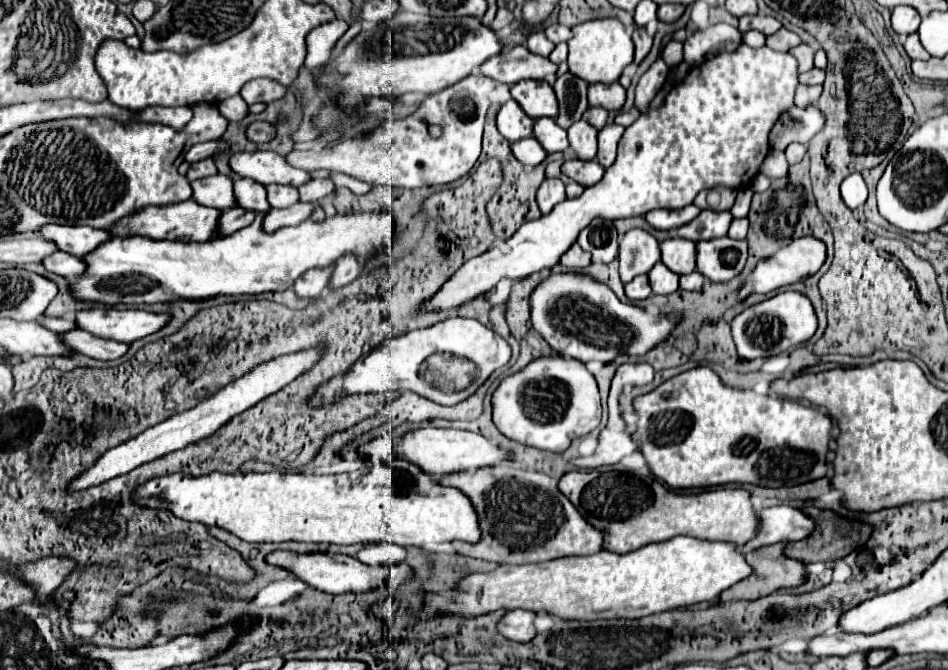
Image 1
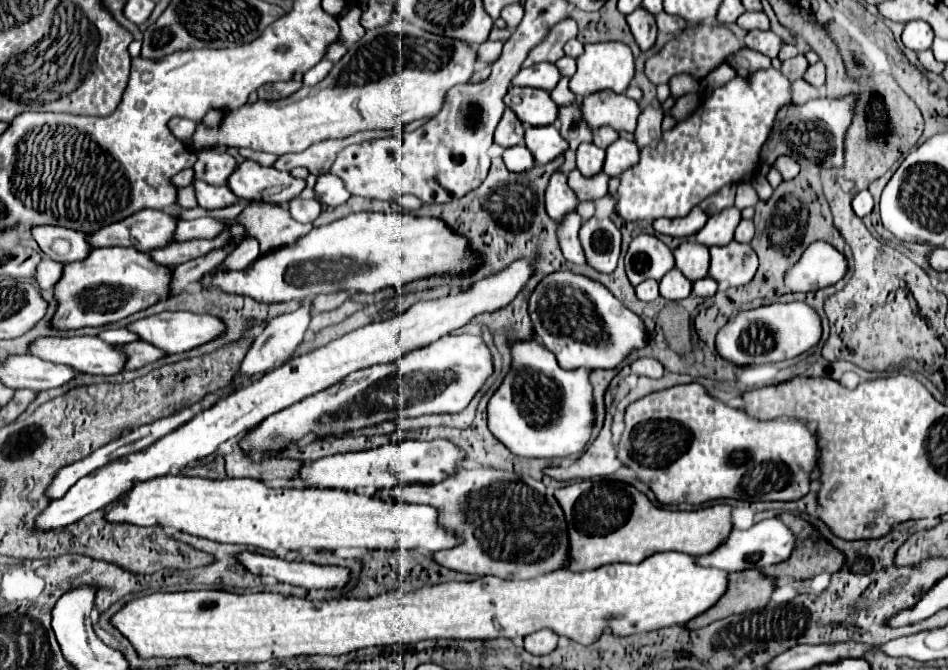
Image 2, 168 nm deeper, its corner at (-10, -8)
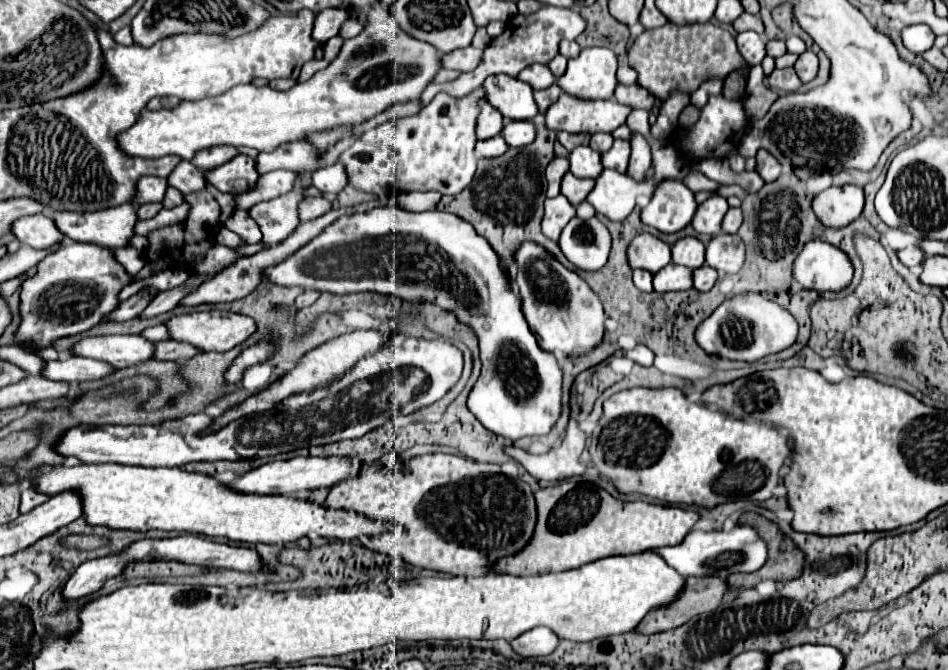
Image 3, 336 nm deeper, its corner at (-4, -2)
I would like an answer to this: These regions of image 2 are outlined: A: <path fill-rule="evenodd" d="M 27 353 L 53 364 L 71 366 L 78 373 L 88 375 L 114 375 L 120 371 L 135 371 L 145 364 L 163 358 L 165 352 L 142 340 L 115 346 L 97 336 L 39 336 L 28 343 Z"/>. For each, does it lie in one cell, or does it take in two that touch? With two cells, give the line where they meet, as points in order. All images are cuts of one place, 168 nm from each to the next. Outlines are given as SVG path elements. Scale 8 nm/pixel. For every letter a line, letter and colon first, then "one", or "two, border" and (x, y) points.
A: two, border (118, 346), (126, 356), (122, 366), (123, 370)

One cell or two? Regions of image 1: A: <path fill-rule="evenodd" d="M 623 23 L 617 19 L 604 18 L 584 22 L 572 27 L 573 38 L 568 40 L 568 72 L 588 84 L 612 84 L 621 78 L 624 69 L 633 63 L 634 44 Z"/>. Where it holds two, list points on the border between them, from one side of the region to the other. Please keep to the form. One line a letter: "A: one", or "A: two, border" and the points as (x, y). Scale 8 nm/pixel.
A: one

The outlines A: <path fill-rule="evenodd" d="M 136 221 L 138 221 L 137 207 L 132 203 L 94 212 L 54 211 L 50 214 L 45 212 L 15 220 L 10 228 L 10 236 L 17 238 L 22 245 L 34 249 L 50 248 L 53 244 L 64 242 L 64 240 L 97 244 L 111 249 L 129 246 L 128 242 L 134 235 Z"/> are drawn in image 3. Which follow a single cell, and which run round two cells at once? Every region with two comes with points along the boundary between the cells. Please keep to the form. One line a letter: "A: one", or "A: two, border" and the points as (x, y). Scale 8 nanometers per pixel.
A: two, border (50, 214), (53, 224), (65, 239)

